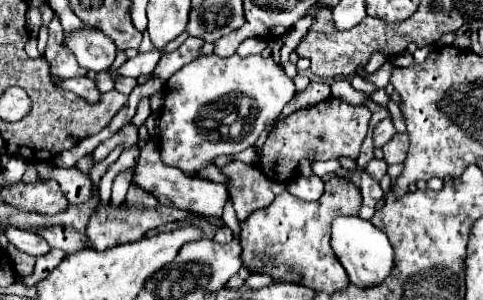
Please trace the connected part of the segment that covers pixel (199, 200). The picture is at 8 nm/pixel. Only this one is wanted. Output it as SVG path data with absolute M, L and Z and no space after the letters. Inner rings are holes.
M146 143L140 149L140 159L132 169L134 169L132 185L142 187L150 195L154 195L160 205L174 207L174 209L192 209L192 211L198 211L198 213L204 213L204 215L214 215L214 217L222 215L226 197L228 197L226 187L222 183L206 181L206 179L200 179L200 177L188 177L182 171L178 171L176 167L166 167L160 161L160 151L158 151L156 143Z

